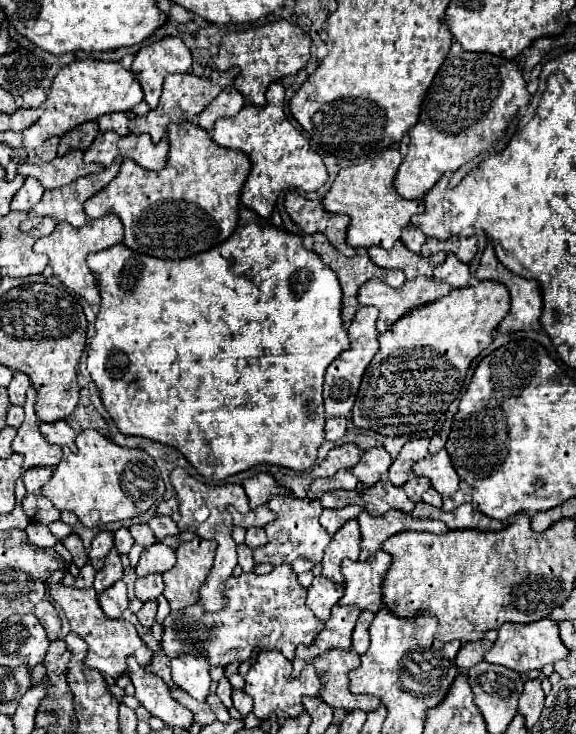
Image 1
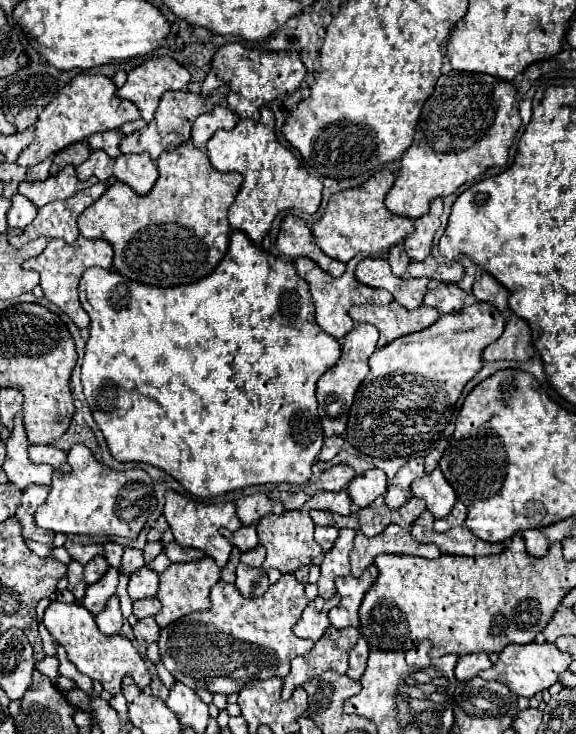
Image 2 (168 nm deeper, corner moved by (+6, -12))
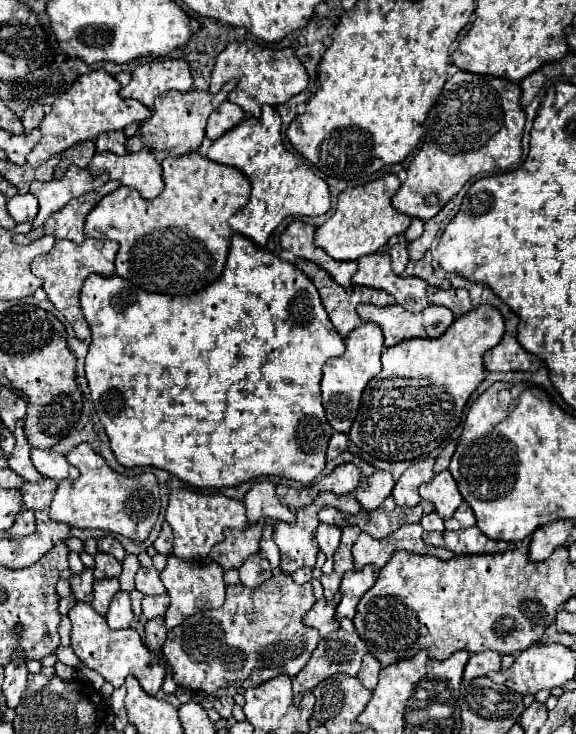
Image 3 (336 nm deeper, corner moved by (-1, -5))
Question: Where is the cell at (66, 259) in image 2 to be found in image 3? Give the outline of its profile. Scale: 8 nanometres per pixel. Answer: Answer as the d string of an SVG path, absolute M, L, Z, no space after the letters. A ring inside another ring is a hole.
M60 239L52 247L52 251L48 251L44 255L38 255L32 261L32 273L44 281L42 287L48 293L48 299L68 319L68 323L74 327L78 339L90 337L90 327L86 325L86 319L82 317L82 307L80 307L80 289L84 285L84 279L90 273L112 275L116 253L118 253L118 243L116 241L86 239L82 245L74 245L74 241Z

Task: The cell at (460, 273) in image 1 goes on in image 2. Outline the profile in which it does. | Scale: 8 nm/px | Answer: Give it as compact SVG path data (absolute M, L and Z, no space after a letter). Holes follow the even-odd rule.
M431 280L427 284L427 294L423 304L437 308L441 314L457 314L465 304L467 294L457 284L443 284Z

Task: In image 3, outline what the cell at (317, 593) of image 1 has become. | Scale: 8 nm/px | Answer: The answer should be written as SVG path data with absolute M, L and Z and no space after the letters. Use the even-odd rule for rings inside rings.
M336 595L332 601L326 601L326 599L320 599L312 605L312 609L304 615L302 623L306 627L314 627L320 631L320 637L328 637L330 633L336 633L340 623L336 621L334 617L334 609L338 605L338 599L340 595Z

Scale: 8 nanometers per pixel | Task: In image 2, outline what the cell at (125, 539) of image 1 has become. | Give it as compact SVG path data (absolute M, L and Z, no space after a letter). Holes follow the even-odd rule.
M105 542L105 544L103 544L103 548L105 548L103 556L107 558L109 566L119 568L119 564L121 564L121 556L123 556L123 548L121 548L119 544L115 544L115 542Z

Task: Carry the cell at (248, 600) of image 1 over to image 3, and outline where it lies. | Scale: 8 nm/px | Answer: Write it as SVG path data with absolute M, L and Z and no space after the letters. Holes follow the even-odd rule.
M286 573L274 575L270 581L262 583L256 589L248 589L244 585L228 585L226 601L220 609L194 613L194 617L188 617L182 625L176 625L168 631L162 653L174 667L174 681L192 691L208 691L214 697L232 697L238 691L256 687L282 673L294 677L306 665L308 657L320 641L316 629L302 625L302 617L314 605L314 601L316 599L310 583L298 585L294 583L292 575Z

